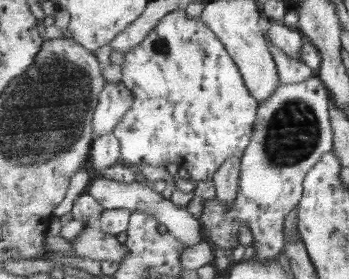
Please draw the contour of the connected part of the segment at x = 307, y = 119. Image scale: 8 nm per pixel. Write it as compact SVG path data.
M316 75L305 82L281 84L266 101L260 102L253 136L242 156L240 187L232 209L228 209L217 196L204 203L200 220L206 240L222 249L232 250L238 245L239 230L248 226L254 236L257 260L270 261L284 252L287 238L283 224L286 216L298 208L302 200L307 173L333 148L333 128L329 120L329 92L323 79Z

